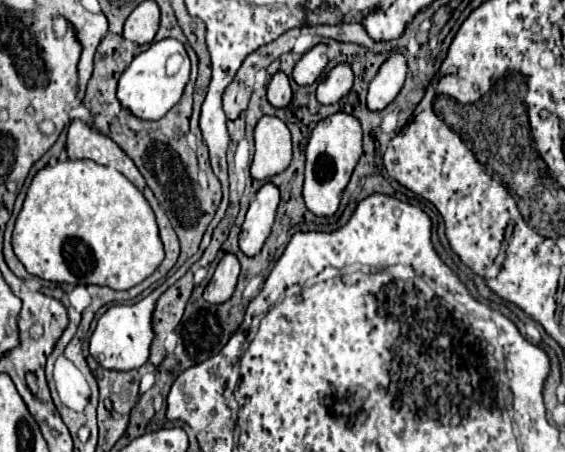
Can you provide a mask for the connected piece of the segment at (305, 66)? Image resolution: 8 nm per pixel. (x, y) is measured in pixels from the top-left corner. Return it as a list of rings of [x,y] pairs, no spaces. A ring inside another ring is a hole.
[[[318,44],[318,46],[314,46],[312,50],[308,50],[308,52],[296,62],[294,72],[292,72],[292,78],[294,78],[296,84],[308,86],[308,84],[314,84],[314,82],[318,80],[318,76],[322,74],[322,70],[324,70],[326,64],[328,64],[326,50],[328,50],[326,44]]]

